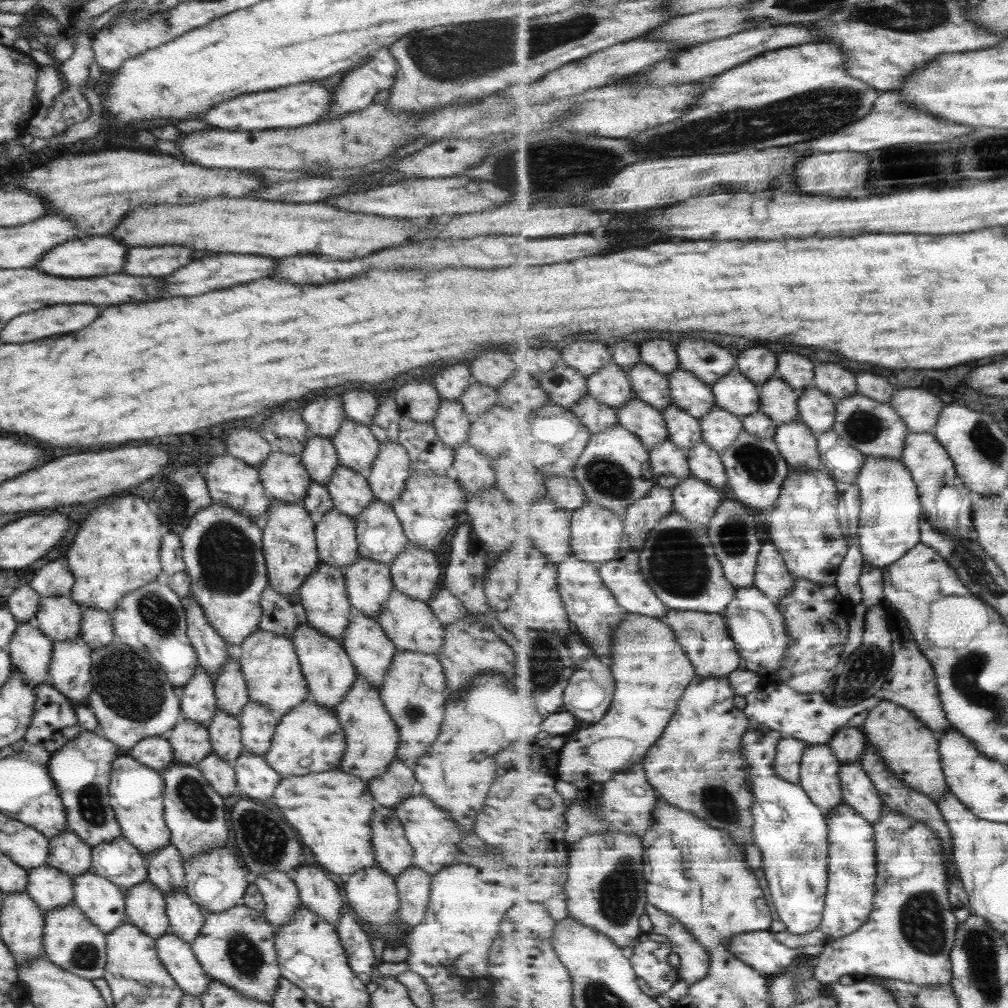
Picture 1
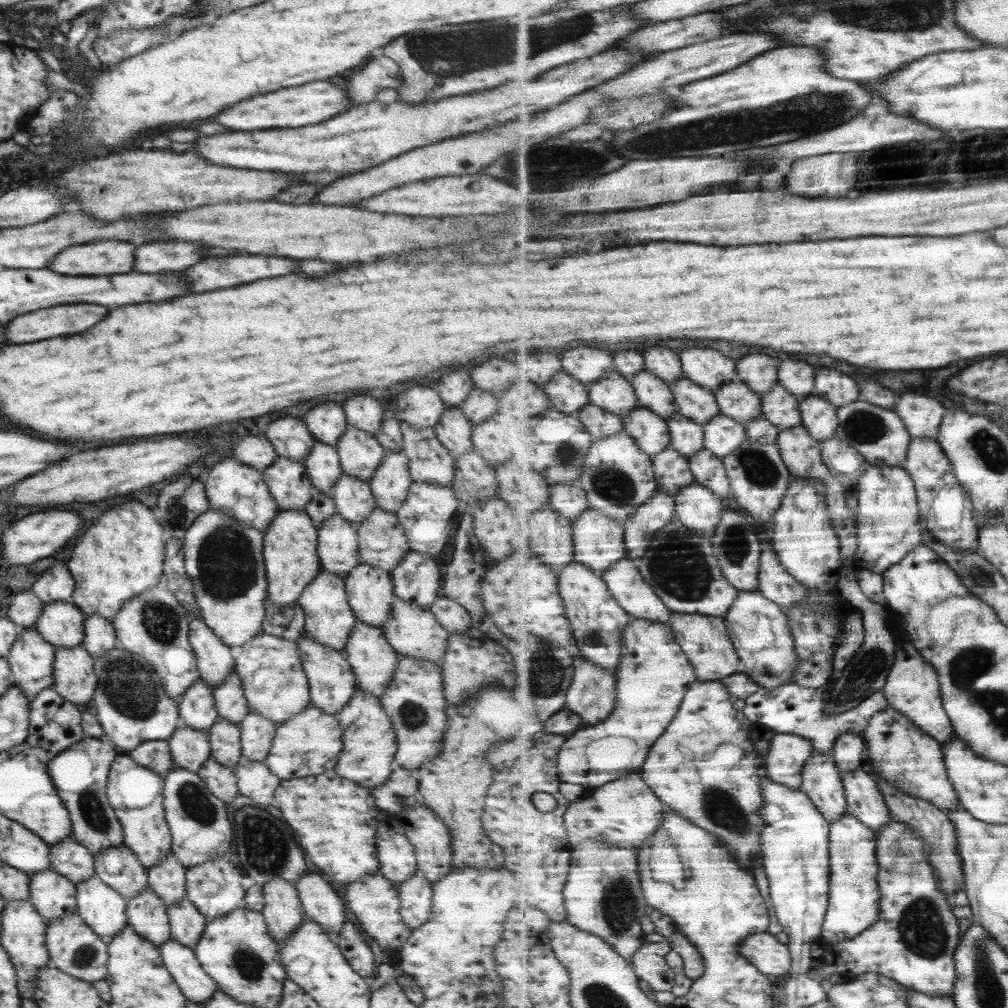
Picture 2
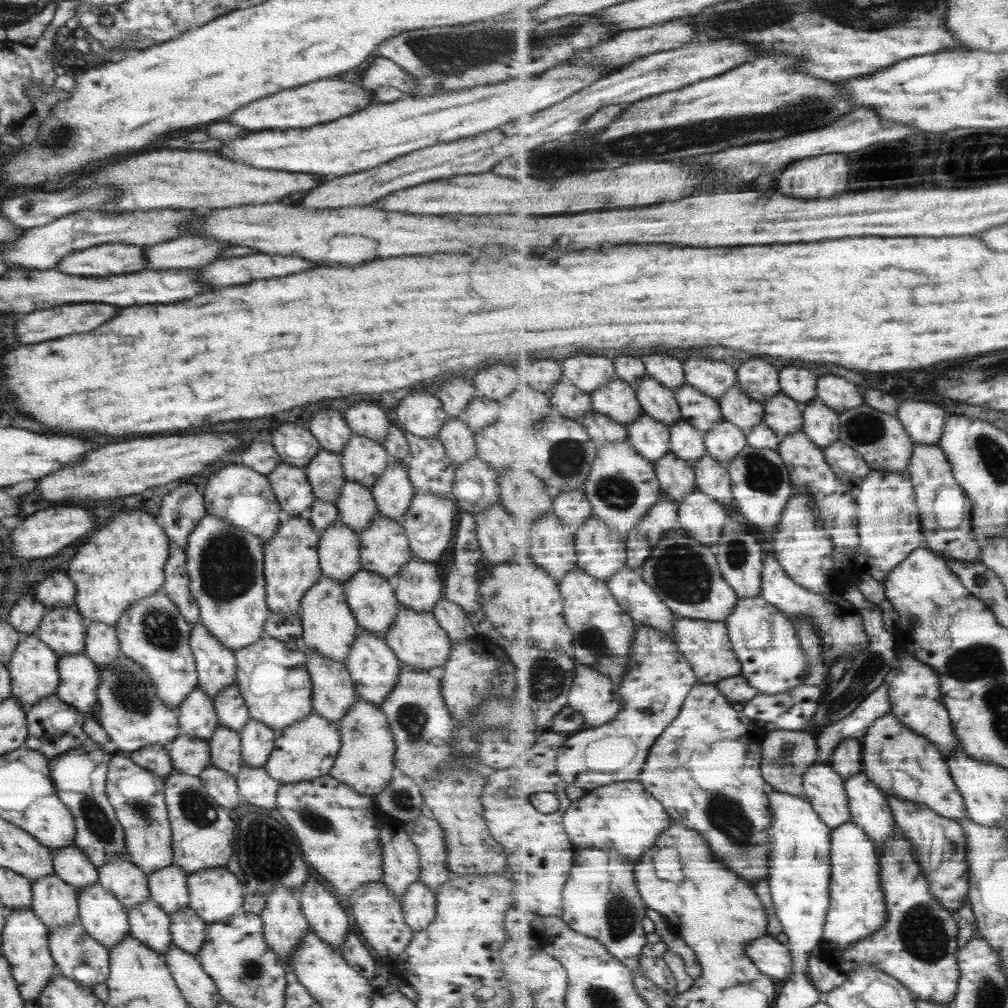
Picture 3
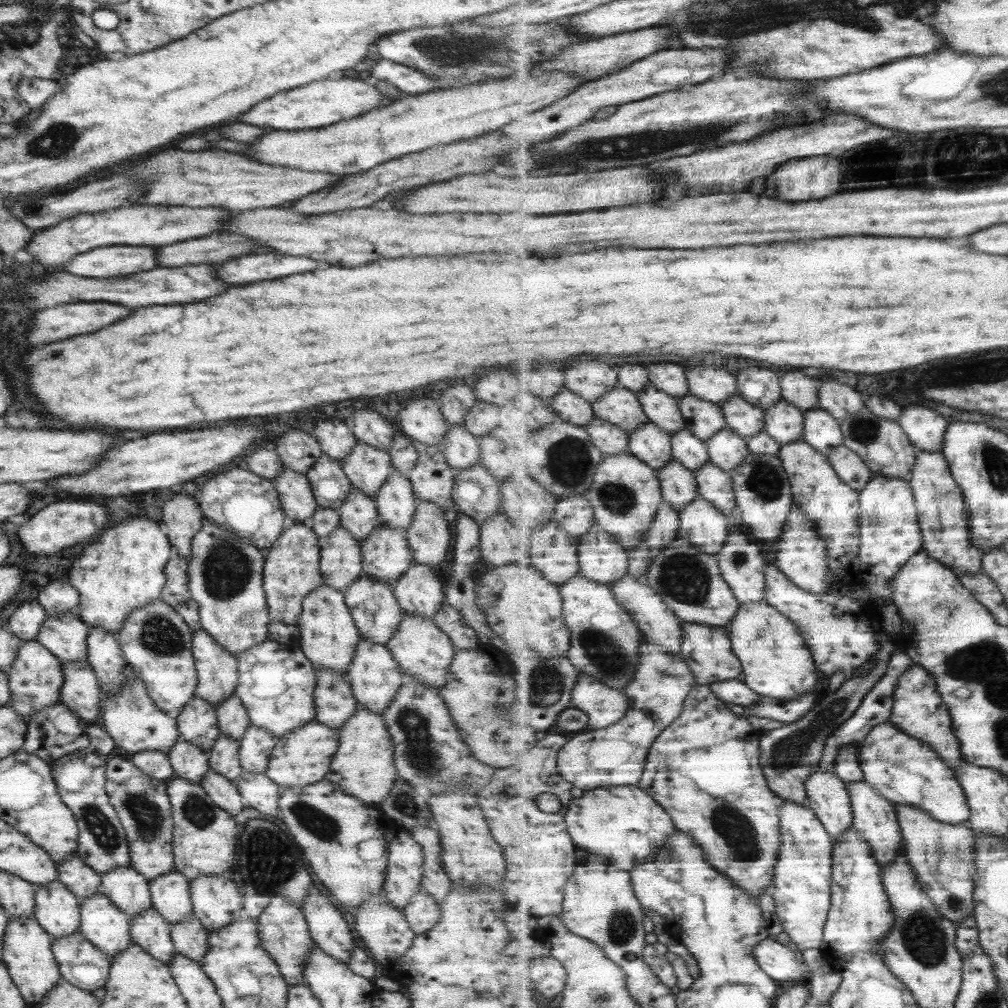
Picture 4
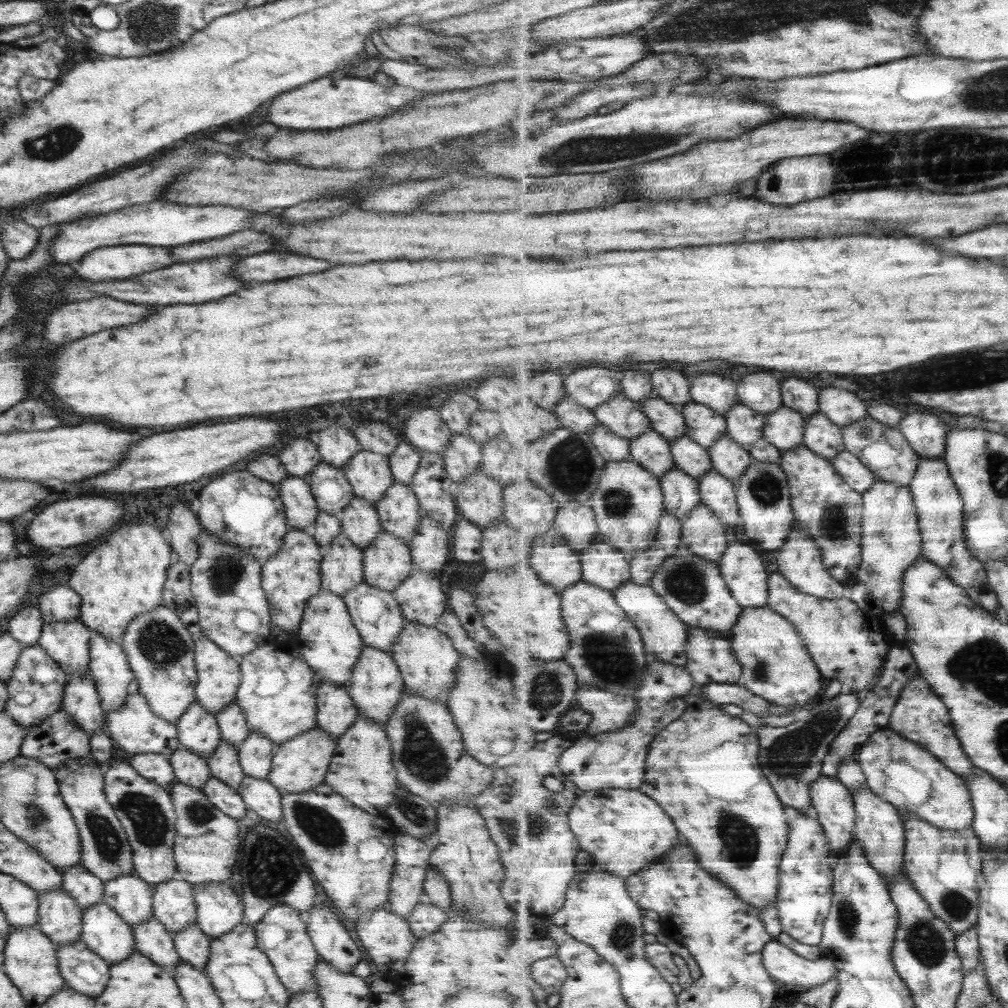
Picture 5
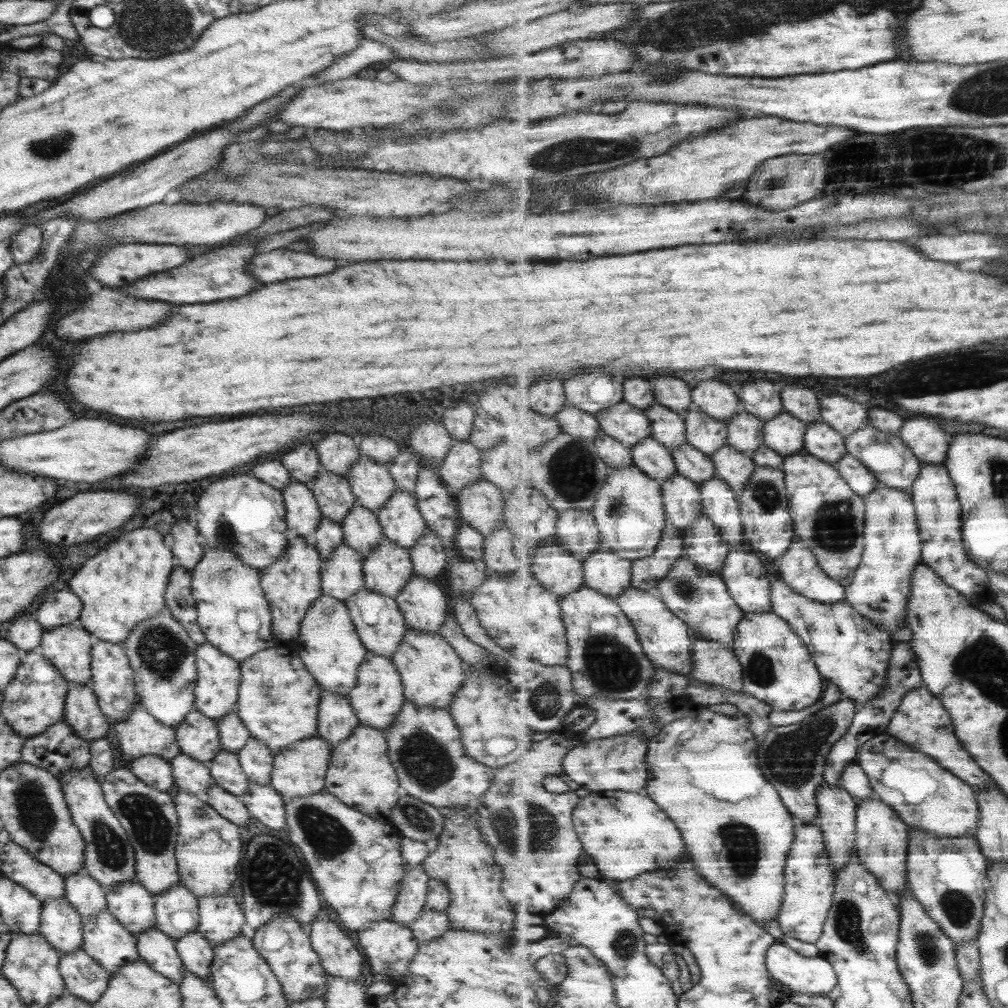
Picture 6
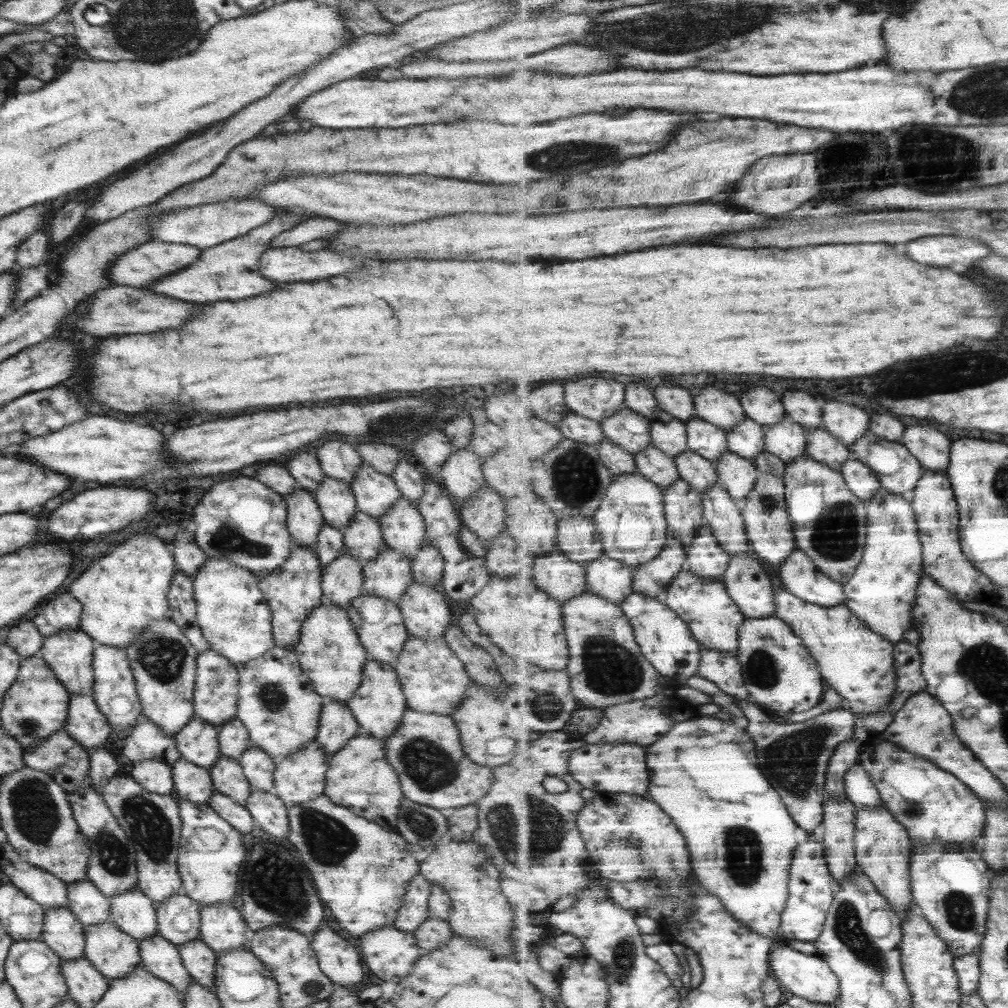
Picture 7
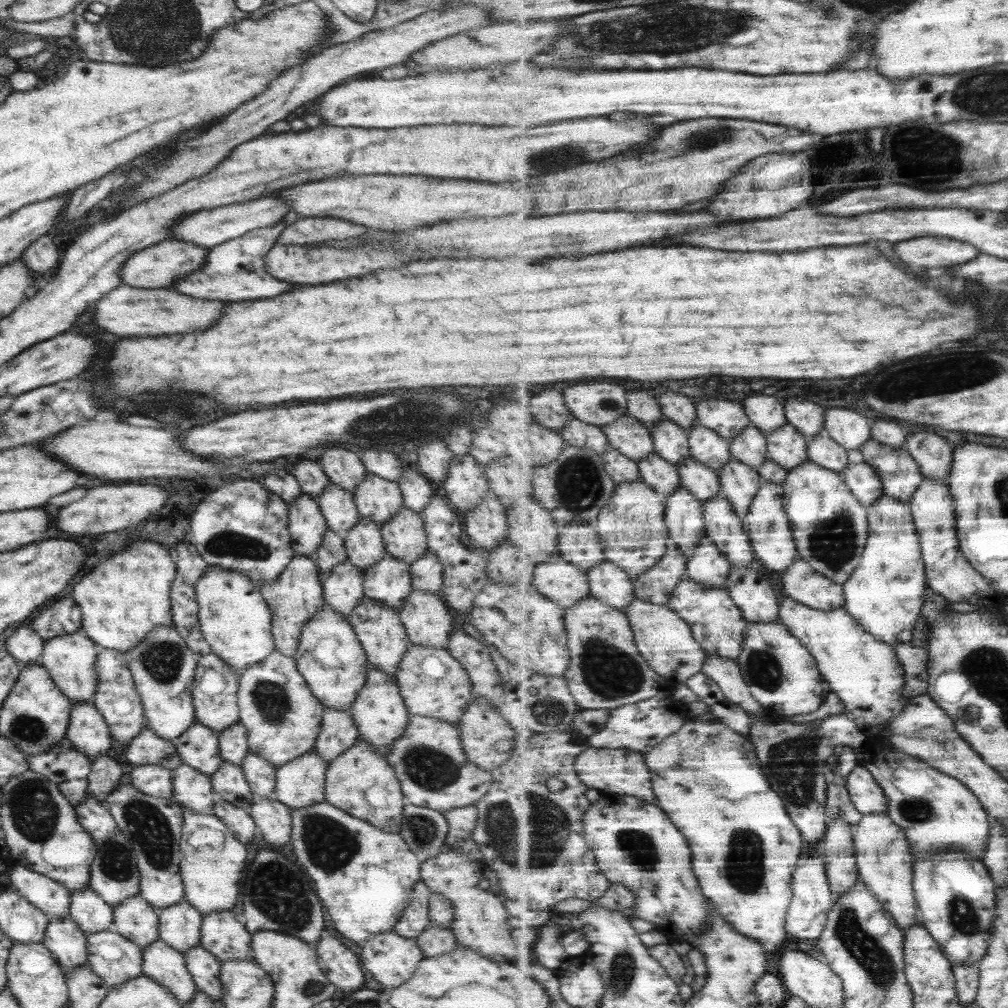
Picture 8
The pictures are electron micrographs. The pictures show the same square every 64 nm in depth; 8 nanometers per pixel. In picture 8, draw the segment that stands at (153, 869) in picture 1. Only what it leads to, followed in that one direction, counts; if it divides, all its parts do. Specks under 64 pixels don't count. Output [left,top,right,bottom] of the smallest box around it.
[157,898,202,954]

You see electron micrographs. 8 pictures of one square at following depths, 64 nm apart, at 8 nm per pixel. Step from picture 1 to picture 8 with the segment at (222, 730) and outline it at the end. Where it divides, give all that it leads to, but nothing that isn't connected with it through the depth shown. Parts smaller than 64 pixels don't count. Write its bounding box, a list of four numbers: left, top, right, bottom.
[211,761,253,811]

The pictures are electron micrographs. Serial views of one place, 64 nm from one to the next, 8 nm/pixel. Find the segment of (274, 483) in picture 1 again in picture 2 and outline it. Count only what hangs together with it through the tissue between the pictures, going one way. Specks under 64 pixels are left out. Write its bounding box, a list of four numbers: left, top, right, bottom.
[262,456,311,510]

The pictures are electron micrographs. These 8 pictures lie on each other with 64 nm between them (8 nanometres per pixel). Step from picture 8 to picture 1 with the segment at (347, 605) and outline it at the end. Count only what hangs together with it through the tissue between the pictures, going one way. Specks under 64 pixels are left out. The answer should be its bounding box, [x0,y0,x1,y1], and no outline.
[315,509,358,571]

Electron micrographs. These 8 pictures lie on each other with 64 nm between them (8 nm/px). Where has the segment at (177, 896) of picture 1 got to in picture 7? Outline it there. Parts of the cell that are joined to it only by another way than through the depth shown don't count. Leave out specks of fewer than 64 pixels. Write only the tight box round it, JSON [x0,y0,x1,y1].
[178,938,217,992]

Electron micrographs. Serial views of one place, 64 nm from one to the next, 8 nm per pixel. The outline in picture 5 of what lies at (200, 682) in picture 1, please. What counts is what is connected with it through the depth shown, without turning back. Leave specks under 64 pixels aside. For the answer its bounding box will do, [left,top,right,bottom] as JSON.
[175,699,221,759]

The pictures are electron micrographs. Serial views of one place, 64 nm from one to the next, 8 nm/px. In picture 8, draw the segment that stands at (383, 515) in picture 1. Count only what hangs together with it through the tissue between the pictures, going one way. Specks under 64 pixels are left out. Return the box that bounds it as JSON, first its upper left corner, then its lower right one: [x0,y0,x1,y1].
[363,554,412,612]

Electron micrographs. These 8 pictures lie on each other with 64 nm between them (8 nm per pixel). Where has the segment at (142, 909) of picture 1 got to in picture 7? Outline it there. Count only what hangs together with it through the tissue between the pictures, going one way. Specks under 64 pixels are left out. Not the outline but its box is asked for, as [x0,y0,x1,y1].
[139,934,191,996]

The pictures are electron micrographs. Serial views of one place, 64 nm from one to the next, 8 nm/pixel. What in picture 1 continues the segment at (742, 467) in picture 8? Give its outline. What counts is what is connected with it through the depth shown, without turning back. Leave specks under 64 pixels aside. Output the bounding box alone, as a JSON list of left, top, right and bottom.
[701,406,745,453]

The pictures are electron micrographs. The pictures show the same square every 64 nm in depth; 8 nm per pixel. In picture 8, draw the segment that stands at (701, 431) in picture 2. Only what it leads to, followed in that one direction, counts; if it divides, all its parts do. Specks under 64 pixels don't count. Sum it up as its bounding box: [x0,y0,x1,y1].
[679,456,723,505]

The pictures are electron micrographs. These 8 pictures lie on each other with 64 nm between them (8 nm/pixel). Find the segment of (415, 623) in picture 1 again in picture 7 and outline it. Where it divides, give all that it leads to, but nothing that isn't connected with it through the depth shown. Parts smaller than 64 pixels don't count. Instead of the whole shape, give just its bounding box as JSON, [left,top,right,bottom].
[393,636,471,717]

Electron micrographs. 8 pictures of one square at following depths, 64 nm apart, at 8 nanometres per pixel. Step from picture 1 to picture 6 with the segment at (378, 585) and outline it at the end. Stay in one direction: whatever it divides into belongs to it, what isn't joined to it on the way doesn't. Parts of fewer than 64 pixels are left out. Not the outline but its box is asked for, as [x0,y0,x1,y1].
[345,587,408,659]

